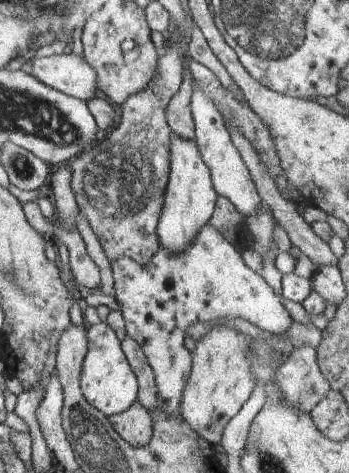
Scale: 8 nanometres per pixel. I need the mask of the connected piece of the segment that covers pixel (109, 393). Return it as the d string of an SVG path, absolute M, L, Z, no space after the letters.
M100 322L91 327L87 332L87 354L82 364L80 388L88 404L110 418L124 413L137 402L137 377L122 351L121 341L107 322Z

